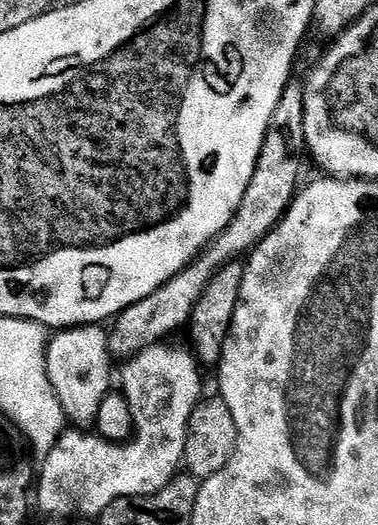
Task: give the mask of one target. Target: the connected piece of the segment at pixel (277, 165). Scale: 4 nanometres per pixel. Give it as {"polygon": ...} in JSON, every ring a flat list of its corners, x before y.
{"polygon":[[291,82,280,98,280,106,276,106,276,114,272,114,272,122,256,162,256,174,252,182,248,182,248,190,244,190,244,202,240,202,240,210,236,210,232,222,218,235,217,240,213,240,198,259,176,274,176,278,164,282,160,290,128,306,117,316,113,321,114,329,111,327,108,332,110,355,115,361,125,362,137,352,163,343,173,332,181,328,183,331,189,325,194,307,200,302,208,282,212,282,218,270,253,252,255,246,282,221,300,188,298,175,302,172,302,160,298,152,306,152,304,94,301,83]]}

